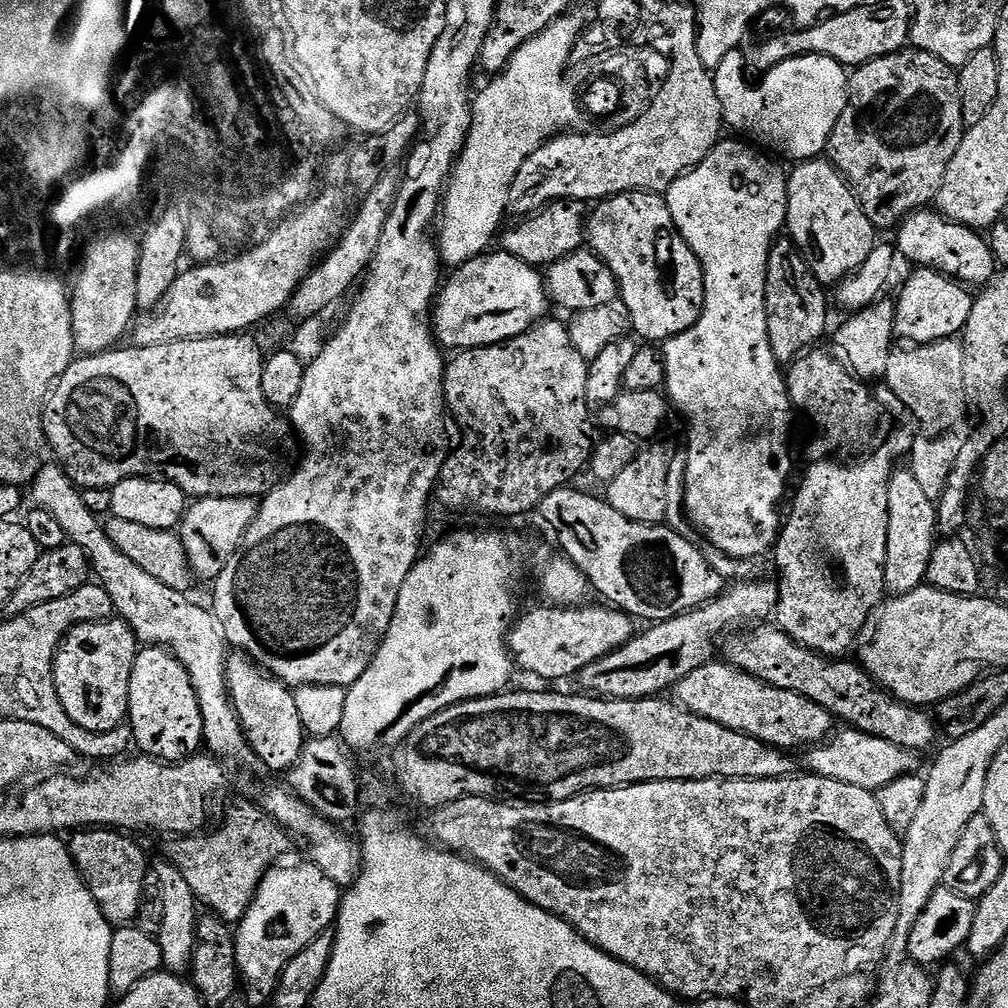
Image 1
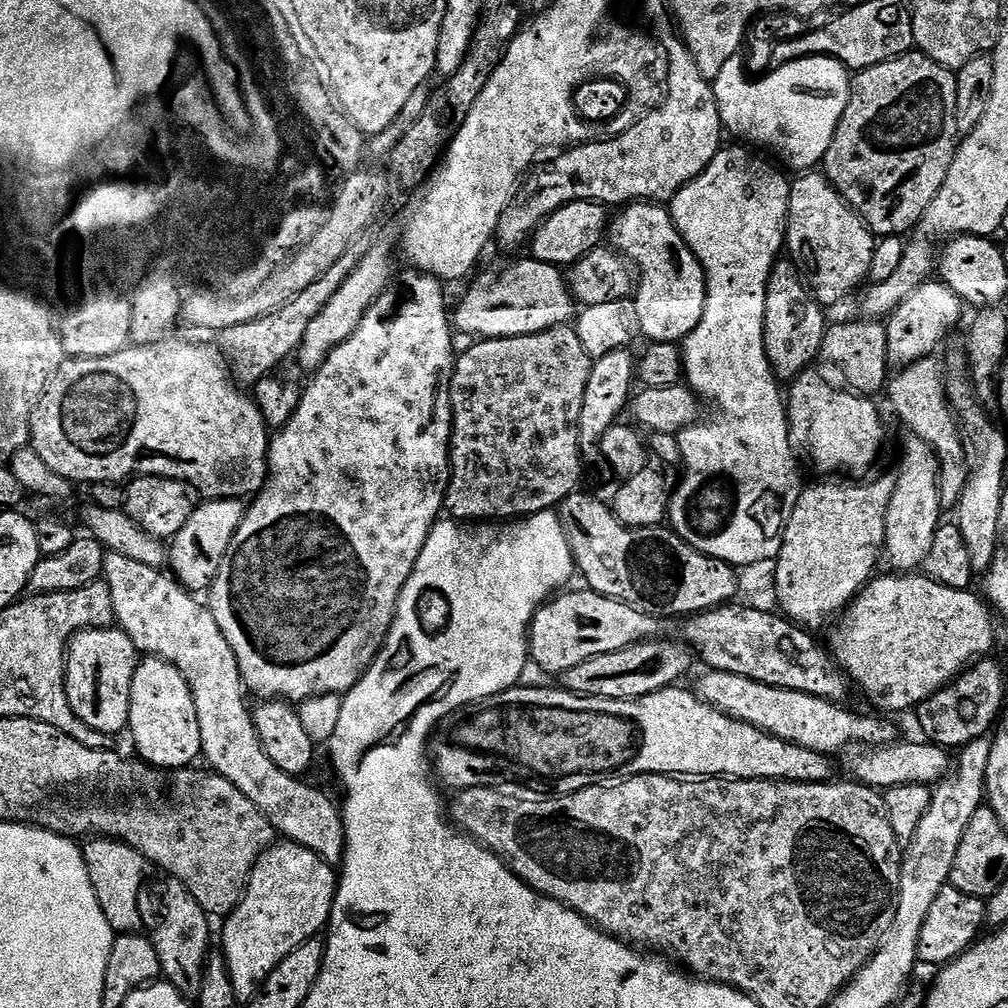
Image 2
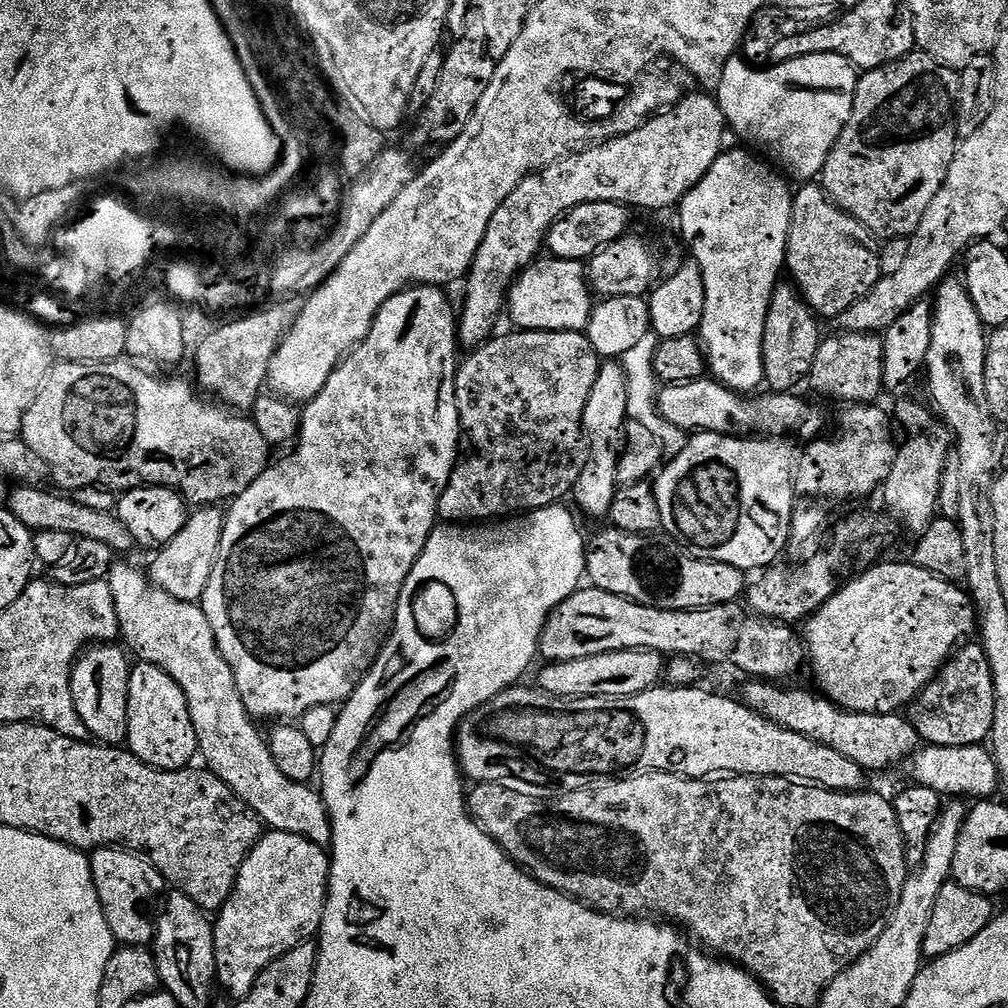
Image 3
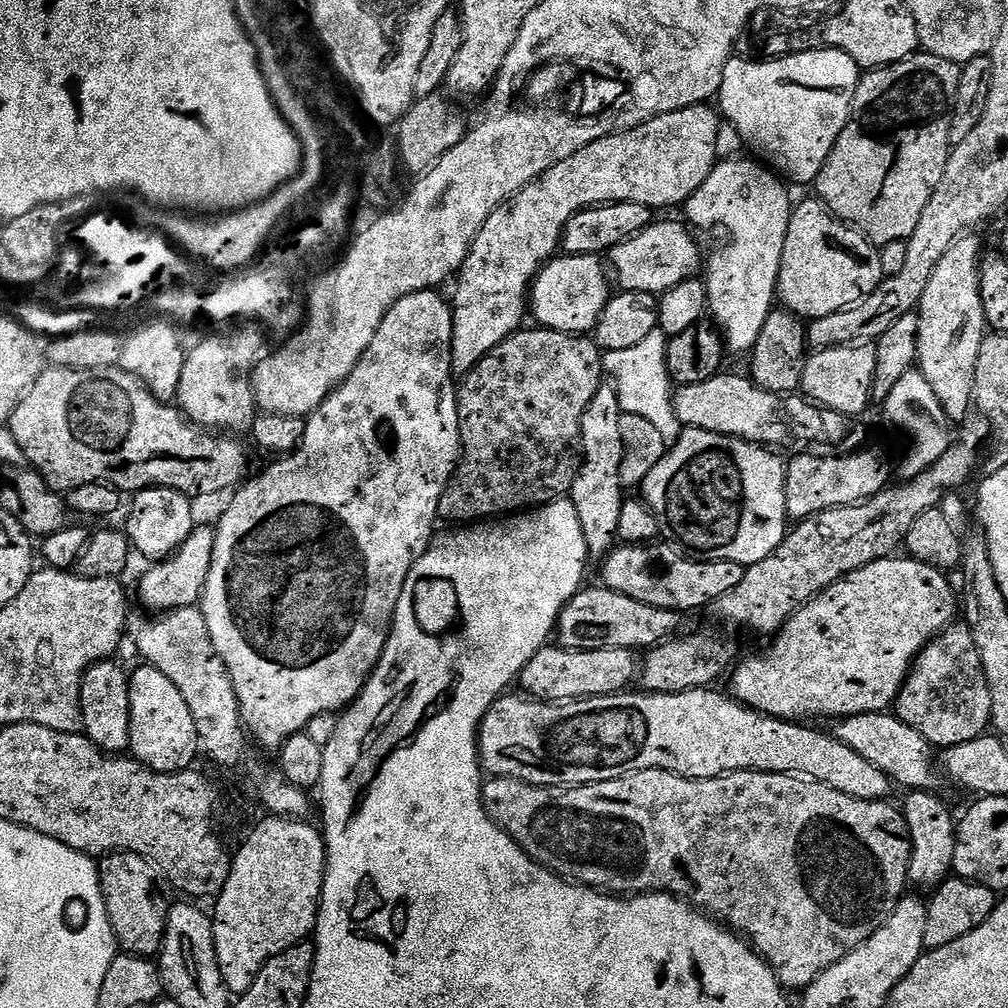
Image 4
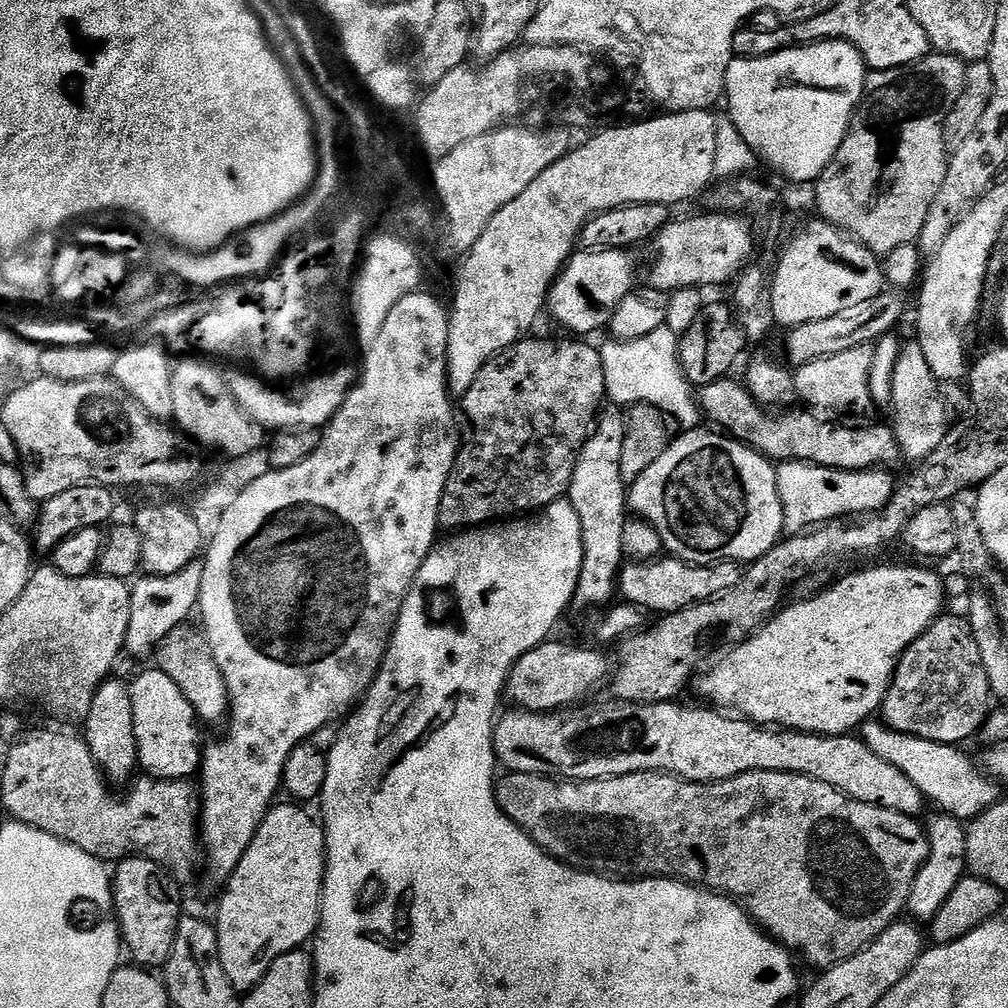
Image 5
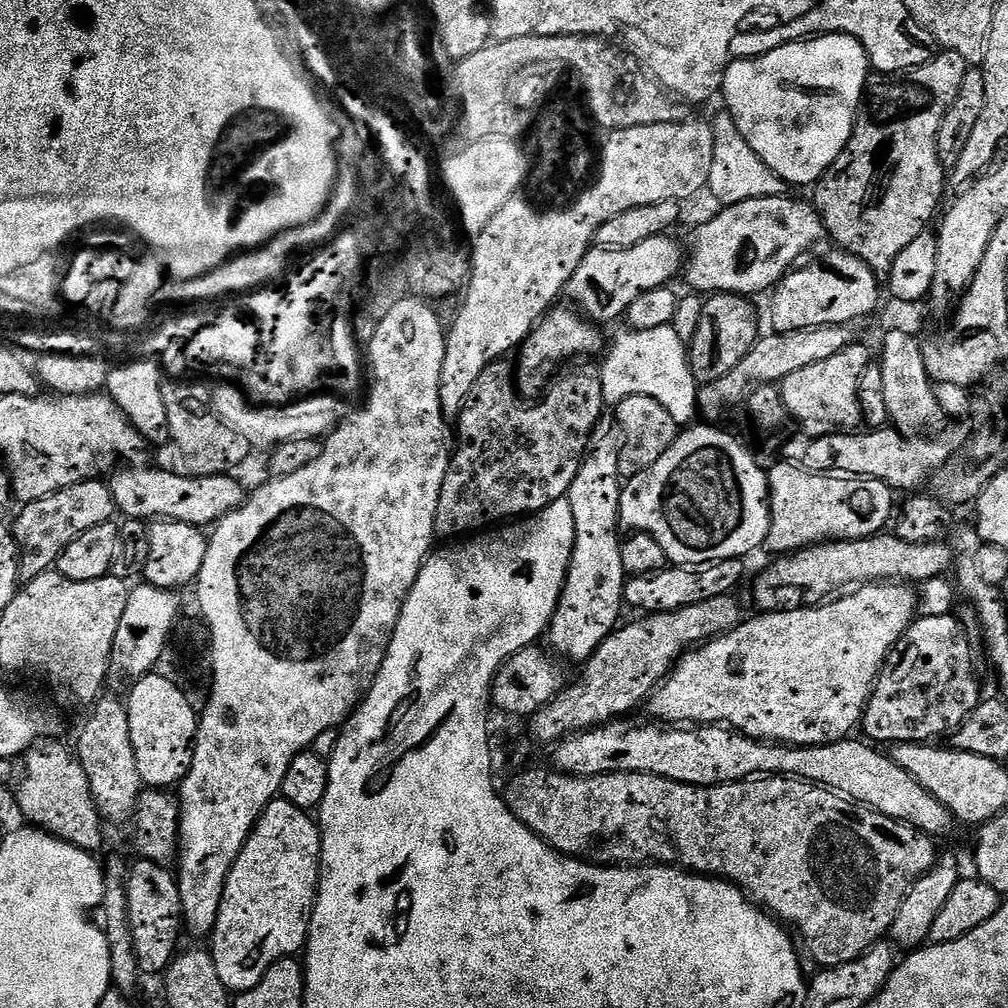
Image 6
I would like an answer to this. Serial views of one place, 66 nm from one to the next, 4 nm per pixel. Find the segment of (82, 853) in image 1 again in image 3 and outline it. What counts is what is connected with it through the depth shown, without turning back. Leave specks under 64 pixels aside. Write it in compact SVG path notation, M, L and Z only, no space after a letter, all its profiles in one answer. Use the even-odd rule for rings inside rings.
M98 848L91 853L92 881L98 890L102 914L112 931L117 945L130 948L143 948L151 945L156 938L153 917L144 913L148 900L152 900L166 888L164 875L139 852L122 848Z

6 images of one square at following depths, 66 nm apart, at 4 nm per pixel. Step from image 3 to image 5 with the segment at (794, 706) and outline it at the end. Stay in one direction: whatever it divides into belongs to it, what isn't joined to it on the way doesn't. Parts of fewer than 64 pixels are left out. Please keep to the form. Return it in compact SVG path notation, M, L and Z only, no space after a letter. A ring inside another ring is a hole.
M868 722L863 725L864 745L878 758L890 762L920 792L925 801L933 800L935 807L961 822L971 822L981 816L998 799L997 785L983 771L978 772L971 760L960 753L959 747L922 740L895 732L883 722Z

